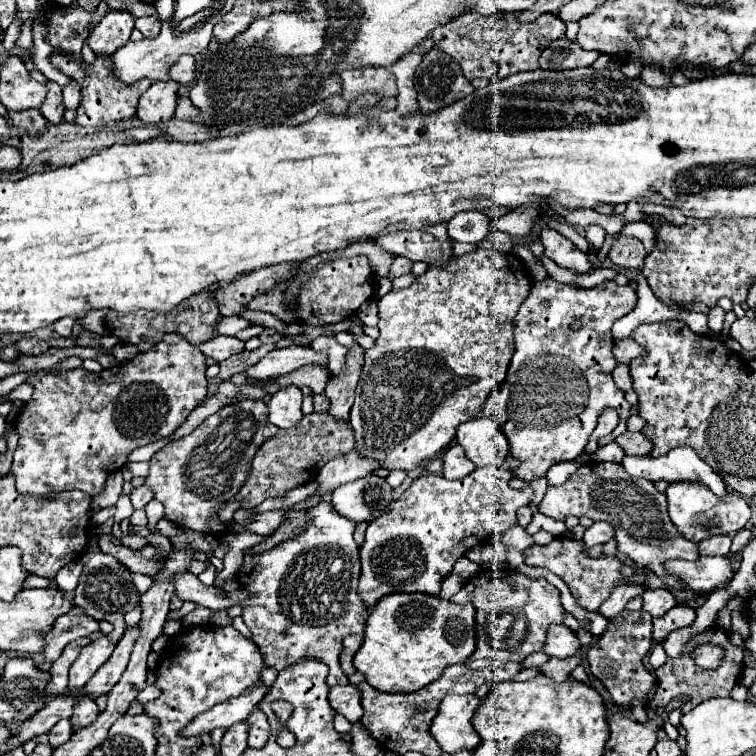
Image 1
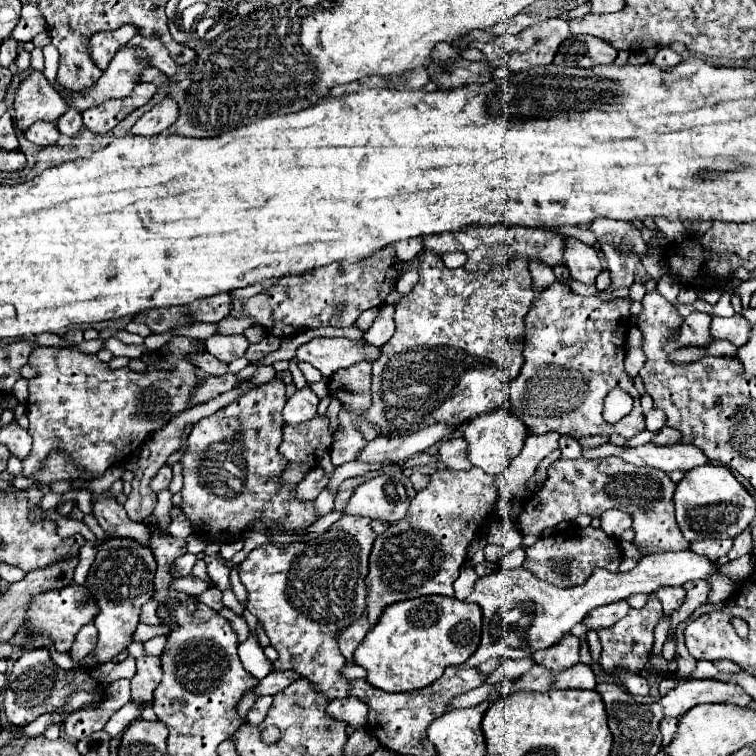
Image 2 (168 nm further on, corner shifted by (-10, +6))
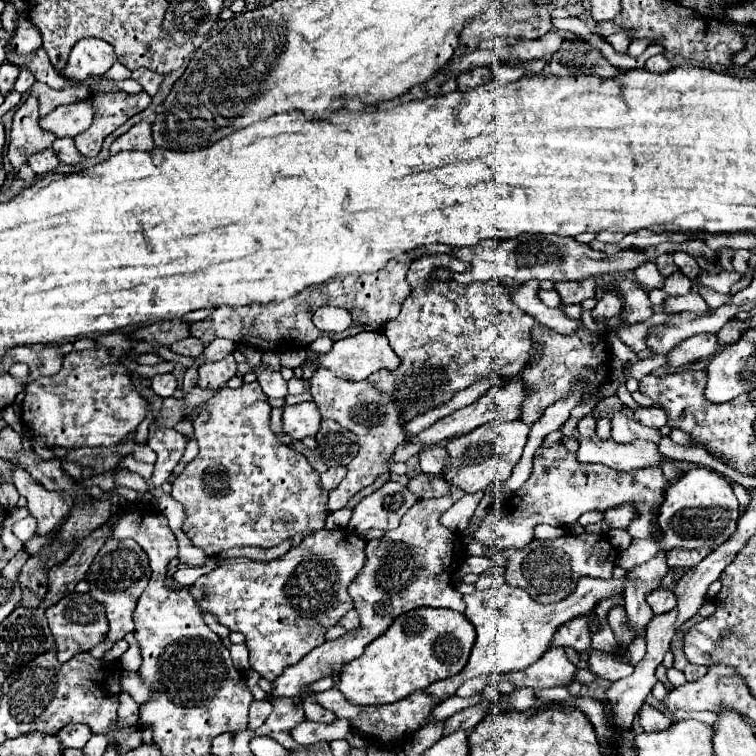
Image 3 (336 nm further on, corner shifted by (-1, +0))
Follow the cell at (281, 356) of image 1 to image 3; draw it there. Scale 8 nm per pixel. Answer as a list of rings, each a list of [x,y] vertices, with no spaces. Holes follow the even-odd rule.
[[[359,333],[353,337],[345,337],[341,341],[337,341],[329,353],[319,355],[317,357],[319,367],[325,367],[329,371],[333,371],[337,377],[341,379],[349,379],[349,381],[363,381],[369,375],[381,371],[381,369],[397,369],[401,359],[395,355],[395,351],[389,347],[389,341],[383,333]]]

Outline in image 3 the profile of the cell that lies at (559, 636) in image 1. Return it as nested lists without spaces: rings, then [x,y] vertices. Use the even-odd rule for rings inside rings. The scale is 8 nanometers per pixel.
[[[553,647],[547,649],[541,659],[537,659],[533,665],[529,665],[525,671],[509,673],[507,679],[515,687],[531,687],[531,689],[543,689],[543,687],[559,687],[573,681],[575,665],[565,657],[565,649]]]

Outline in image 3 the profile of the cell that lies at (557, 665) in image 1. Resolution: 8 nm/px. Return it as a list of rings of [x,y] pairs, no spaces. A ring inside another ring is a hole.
[[[483,701],[483,703],[479,703],[479,705],[473,705],[473,707],[467,707],[467,709],[455,713],[453,717],[449,717],[449,719],[445,721],[443,735],[451,735],[451,733],[457,731],[459,727],[465,729],[465,731],[471,731],[471,729],[487,715],[489,705],[491,705],[491,701]]]

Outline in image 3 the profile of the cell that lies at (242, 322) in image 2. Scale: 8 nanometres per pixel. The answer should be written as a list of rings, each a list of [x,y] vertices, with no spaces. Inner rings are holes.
[[[187,337],[183,341],[177,341],[169,347],[173,353],[179,353],[179,355],[187,355],[187,357],[199,357],[203,353],[203,345],[199,339],[195,337]]]

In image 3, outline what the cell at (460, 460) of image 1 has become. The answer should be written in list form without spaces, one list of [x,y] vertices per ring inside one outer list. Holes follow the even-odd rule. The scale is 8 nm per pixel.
[[[443,445],[425,447],[425,449],[419,453],[419,457],[421,457],[421,469],[423,469],[423,473],[427,473],[427,475],[441,475],[443,465],[445,465],[445,461],[449,459],[449,455],[447,455],[447,451],[445,451]]]

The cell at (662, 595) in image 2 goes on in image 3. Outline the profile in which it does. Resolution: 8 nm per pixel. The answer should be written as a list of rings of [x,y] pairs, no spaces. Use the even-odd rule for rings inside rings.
[[[655,589],[647,595],[647,603],[651,605],[653,613],[659,615],[659,613],[667,613],[675,607],[675,595],[671,589]]]

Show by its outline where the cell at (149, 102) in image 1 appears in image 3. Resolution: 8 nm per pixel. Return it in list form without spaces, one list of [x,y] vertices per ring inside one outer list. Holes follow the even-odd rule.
[[[141,121],[135,127],[131,127],[125,135],[113,141],[111,155],[119,151],[153,151],[153,137],[151,137],[151,125]]]

